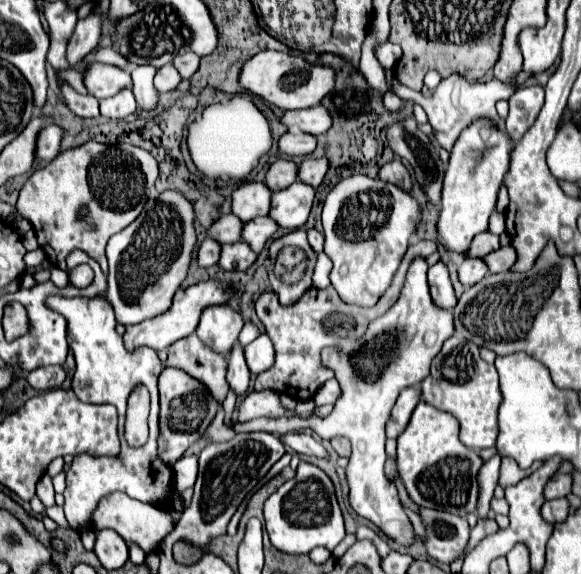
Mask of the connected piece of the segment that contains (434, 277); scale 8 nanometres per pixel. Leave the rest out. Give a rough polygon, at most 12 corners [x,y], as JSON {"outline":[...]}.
{"outline":[[442,260],[430,266],[432,298],[442,308],[456,306],[448,268]]}

